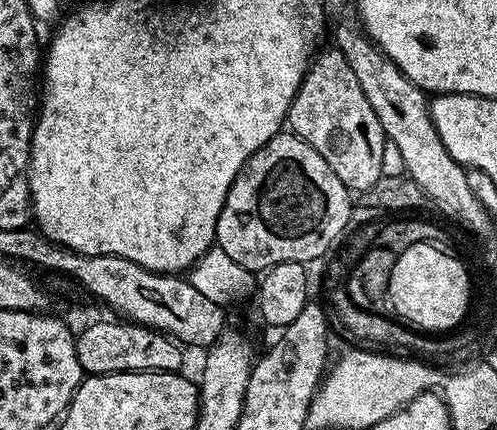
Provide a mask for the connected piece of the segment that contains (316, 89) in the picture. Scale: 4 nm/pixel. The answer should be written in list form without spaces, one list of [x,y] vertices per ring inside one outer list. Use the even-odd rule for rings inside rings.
[[[336,49],[323,51],[310,62],[309,72],[299,85],[287,127],[331,165],[335,177],[350,192],[360,193],[381,179],[385,130],[379,125],[379,117],[375,117],[375,109],[371,109],[371,101],[367,101],[367,93],[363,93],[363,85],[359,85],[351,65],[347,65],[347,57]]]

